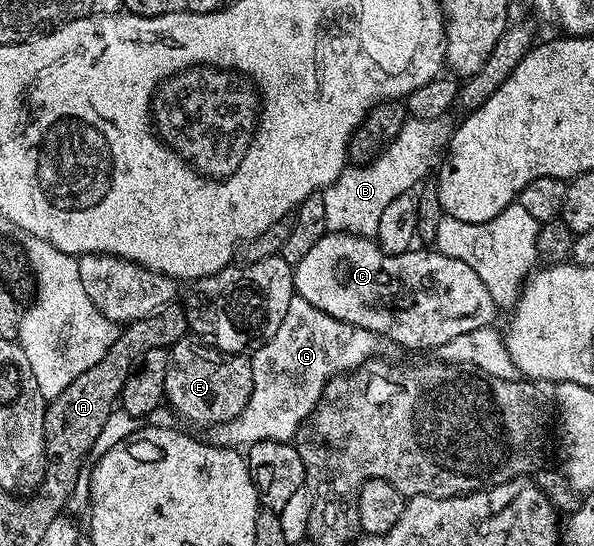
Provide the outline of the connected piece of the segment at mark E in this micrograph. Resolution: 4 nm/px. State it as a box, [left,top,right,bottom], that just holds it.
[165,337,252,429]

